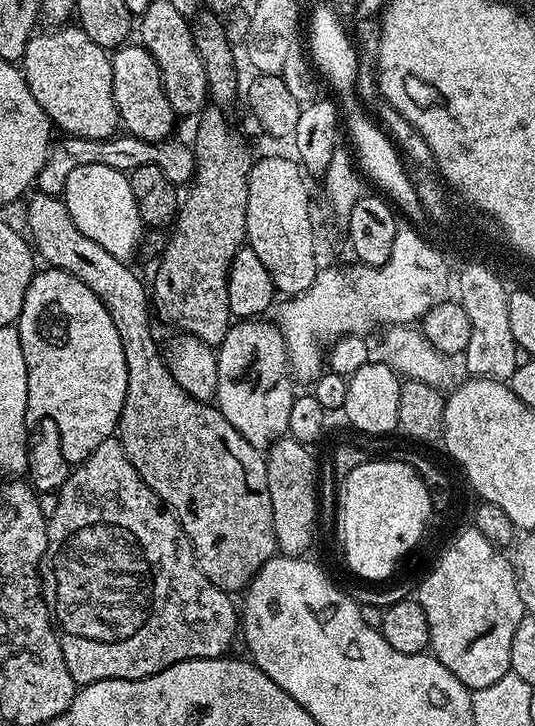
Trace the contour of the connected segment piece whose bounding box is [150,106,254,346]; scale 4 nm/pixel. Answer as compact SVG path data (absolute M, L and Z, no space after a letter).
M215 106L205 107L199 113L200 125L196 128L196 144L194 143L196 174L187 189L188 197L183 197L178 209L171 229L172 237L169 238L168 245L164 248L164 257L156 268L156 281L150 284L157 313L160 311L181 333L197 336L202 343L213 346L224 341L228 329L234 323L228 293L228 271L234 258L246 244L248 175L254 163L254 156L248 153L243 138L232 129L231 122L224 116L227 115Z

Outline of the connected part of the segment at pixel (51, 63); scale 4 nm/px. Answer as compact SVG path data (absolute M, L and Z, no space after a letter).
M52 26L43 32L37 31L28 39L28 45L24 51L24 59L22 61L22 71L24 74L24 81L30 86L30 94L34 94L34 98L38 101L38 106L42 106L42 110L47 114L49 120L57 129L61 128L61 133L69 136L81 136L87 140L110 140L113 136L121 131L122 125L120 122L120 115L118 114L118 106L114 102L114 74L112 73L112 57L109 49L103 48L97 42L91 41L90 36L83 32L79 26Z

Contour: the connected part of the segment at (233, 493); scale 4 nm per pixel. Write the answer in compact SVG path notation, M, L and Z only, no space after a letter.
M37 191L35 195L33 200L27 201L26 232L37 257L47 267L69 272L74 278L90 286L90 290L94 290L96 297L106 306L110 318L114 318L114 326L118 326L118 334L122 338L122 354L126 354L128 383L126 402L120 415L118 439L126 450L126 458L130 458L134 470L138 470L146 486L150 486L150 490L160 496L184 527L202 574L206 574L206 578L210 578L210 582L223 592L239 593L257 576L263 564L278 552L270 506L270 486L266 482L265 453L246 442L246 438L242 438L242 434L238 434L238 430L234 430L234 426L226 422L219 408L203 400L190 398L190 394L186 394L186 390L182 390L182 386L174 382L174 374L170 374L168 361L162 355L162 348L156 345L156 336L152 333L153 313L150 311L149 289L136 277L135 270L128 268L132 266L114 258L110 250L102 250L98 242L86 238L86 234L82 234L82 230L74 226L74 218L70 218L70 210L66 210L60 196L51 196L41 191Z

